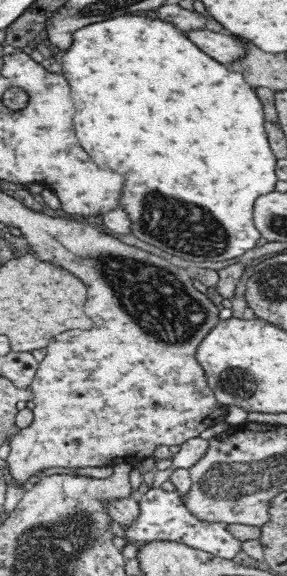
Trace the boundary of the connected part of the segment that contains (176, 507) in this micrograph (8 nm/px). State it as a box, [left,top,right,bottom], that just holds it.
[121,468,241,560]

